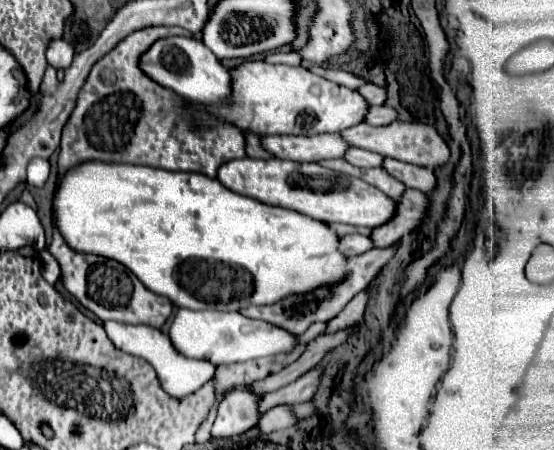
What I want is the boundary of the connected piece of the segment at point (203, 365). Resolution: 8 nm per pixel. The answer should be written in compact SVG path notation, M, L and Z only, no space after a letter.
M108 321L108 323L104 323L104 329L106 329L110 341L118 349L122 349L122 351L126 351L130 355L136 355L136 357L146 359L148 363L152 363L154 369L156 369L156 373L158 373L158 377L160 377L162 389L168 395L176 397L176 399L182 399L182 397L188 397L188 395L196 393L204 383L208 383L214 377L216 367L212 363L182 357L172 347L172 341L168 339L168 335L164 335L156 327L148 327L148 325L124 325L124 323L116 323L116 321Z

